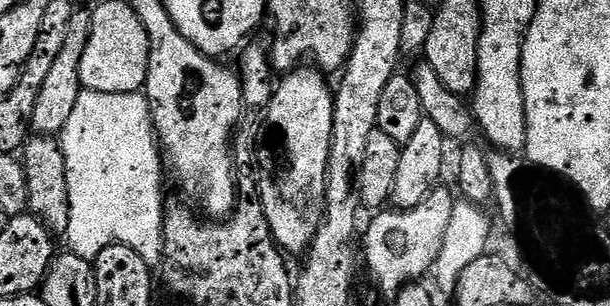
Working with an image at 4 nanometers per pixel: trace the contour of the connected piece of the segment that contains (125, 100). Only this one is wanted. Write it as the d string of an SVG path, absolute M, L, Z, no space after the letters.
M83 90L62 130L61 143L65 154L65 182L69 182L69 230L65 233L69 251L94 262L105 246L120 244L137 250L151 269L158 269L163 262L165 160L146 95L142 91L101 94Z

